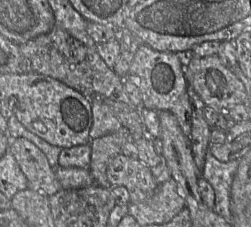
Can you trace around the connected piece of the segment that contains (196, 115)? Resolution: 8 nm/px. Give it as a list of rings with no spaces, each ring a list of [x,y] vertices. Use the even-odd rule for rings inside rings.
[[[188,85],[188,91],[194,105],[192,112],[192,131],[189,136],[189,140],[194,160],[200,169],[201,174],[206,153],[210,148],[211,127],[208,125],[203,116],[203,107],[205,106],[205,103],[190,85]]]

